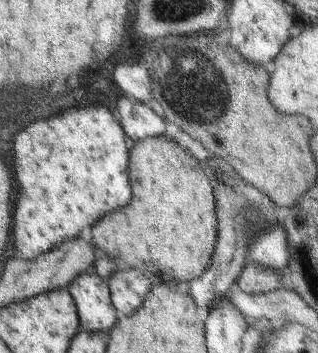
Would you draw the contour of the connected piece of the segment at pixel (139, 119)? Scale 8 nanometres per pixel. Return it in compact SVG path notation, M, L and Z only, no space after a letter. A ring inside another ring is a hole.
M122 95L118 101L117 116L128 133L131 144L163 136L169 130L159 106Z

